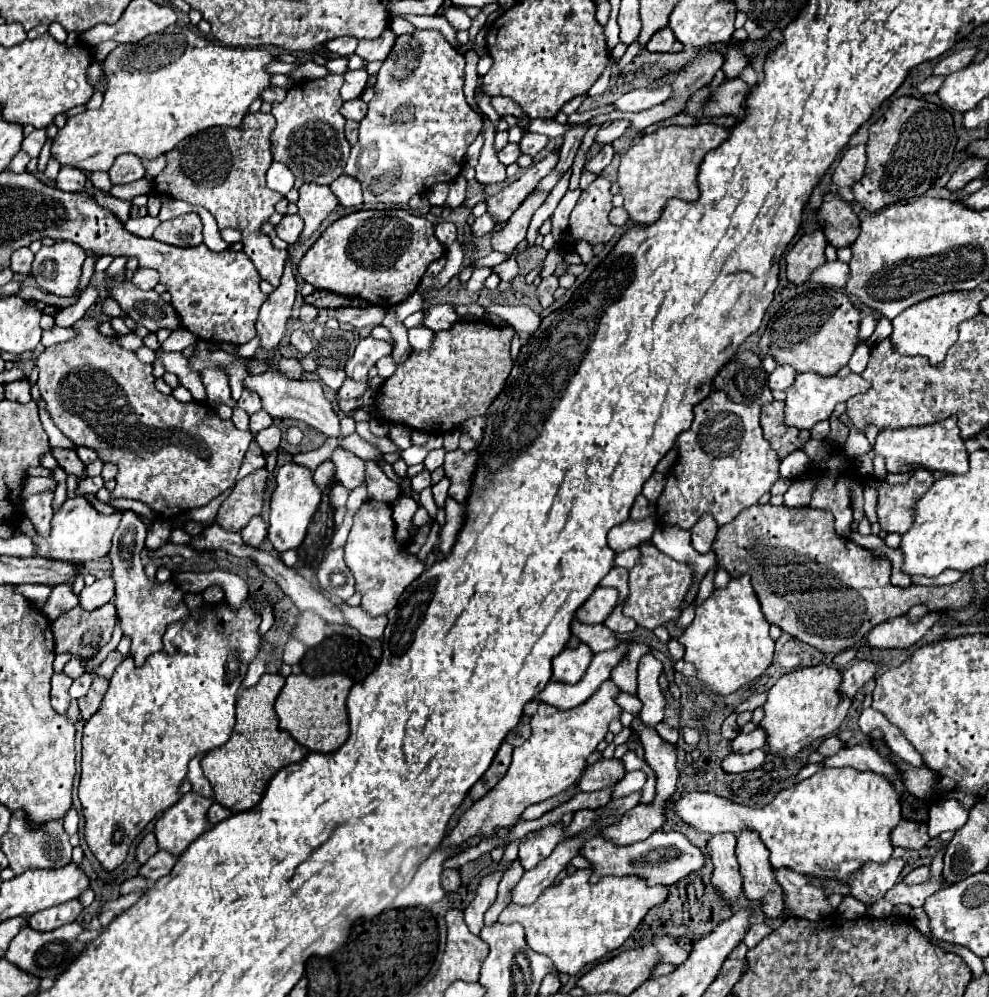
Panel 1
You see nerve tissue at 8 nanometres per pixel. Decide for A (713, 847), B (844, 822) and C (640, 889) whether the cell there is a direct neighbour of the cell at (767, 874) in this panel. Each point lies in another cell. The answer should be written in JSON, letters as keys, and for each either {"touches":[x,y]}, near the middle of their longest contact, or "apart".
{"A":{"touches":[738,864]},"B":{"touches":[762,843]},"C":"apart"}

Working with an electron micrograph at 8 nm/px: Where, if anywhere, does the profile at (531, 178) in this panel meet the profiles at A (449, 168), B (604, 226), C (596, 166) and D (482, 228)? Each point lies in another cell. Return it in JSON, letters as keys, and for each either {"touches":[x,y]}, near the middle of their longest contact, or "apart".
{"A":"apart","B":"apart","C":"apart","D":{"touches":[493,217]}}

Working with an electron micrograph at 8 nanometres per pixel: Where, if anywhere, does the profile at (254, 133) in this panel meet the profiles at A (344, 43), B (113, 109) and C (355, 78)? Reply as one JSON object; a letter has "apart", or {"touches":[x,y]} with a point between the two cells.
{"A":"apart","B":{"touches":[206,129]},"C":"apart"}

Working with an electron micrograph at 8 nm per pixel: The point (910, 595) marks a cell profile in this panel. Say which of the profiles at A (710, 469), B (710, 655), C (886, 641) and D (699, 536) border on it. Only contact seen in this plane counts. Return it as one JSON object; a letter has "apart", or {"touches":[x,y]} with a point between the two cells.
{"A":{"touches":[739,513]},"B":{"touches":[755,594]},"C":{"touches":[883,622]},"D":{"touches":[714,538]}}

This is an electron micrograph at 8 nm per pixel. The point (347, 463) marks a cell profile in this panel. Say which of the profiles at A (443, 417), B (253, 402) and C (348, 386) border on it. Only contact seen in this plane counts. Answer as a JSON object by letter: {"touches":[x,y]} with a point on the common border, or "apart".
{"A":"apart","B":"apart","C":"apart"}

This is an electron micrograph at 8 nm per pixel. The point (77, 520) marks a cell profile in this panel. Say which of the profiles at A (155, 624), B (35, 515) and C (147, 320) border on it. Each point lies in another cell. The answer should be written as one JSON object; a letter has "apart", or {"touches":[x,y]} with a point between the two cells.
{"A":{"touches":[114,532]},"B":{"touches":[50,528]},"C":"apart"}

